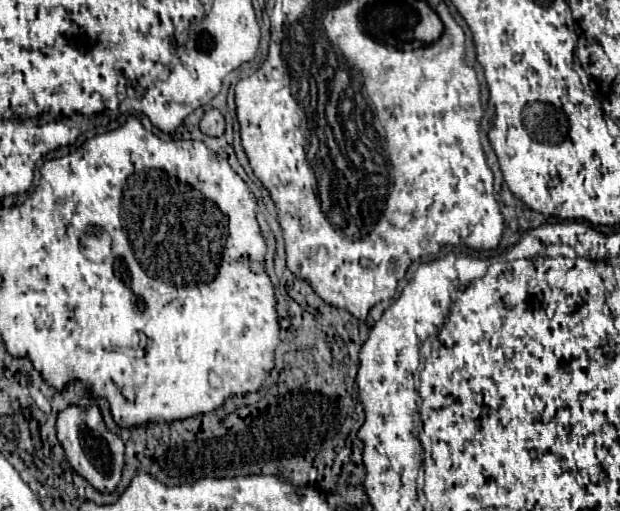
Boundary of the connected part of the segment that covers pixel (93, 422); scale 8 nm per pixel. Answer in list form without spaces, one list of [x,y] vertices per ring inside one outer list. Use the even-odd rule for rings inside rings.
[[[68,406],[66,410],[62,410],[58,414],[56,430],[58,430],[58,440],[66,452],[70,466],[86,482],[90,482],[98,492],[102,492],[102,494],[114,492],[120,482],[122,468],[124,468],[124,442],[104,426],[98,406],[92,406],[88,410]]]

